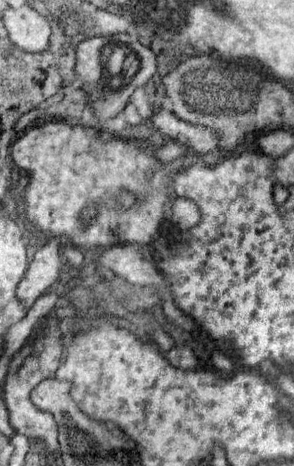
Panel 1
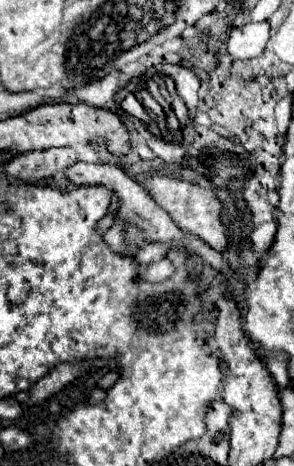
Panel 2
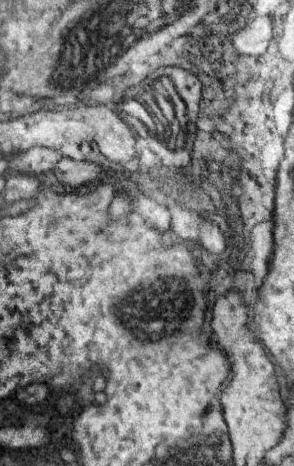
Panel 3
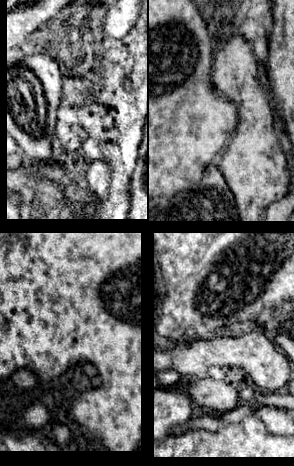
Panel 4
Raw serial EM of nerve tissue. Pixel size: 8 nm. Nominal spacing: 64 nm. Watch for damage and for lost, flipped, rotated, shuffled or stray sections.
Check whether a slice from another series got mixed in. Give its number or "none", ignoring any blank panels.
none

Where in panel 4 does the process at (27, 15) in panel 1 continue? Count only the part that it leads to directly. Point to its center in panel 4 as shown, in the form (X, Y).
(122, 14)

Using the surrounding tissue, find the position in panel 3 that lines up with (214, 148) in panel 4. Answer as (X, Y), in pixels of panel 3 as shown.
(212, 394)

